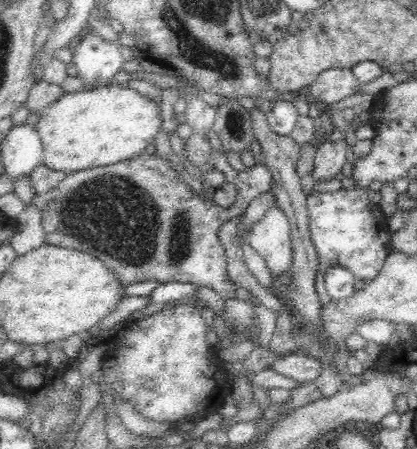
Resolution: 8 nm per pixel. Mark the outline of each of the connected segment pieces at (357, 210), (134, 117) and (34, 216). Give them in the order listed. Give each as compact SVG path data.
M364 187L352 189L341 188L332 192L315 192L307 196L309 213L309 231L319 259L318 269L324 274L330 267L343 266L352 272L357 279L376 278L382 270L388 253L393 250L391 233L388 228L388 218L381 211L379 203L373 203L368 198Z
M120 81L78 92L65 92L45 108L34 129L42 139L42 164L71 173L130 160L145 152L161 130L160 105Z
M29 203L20 215L20 225L16 227L16 232L10 240L17 257L45 244L42 216L42 210L32 203Z

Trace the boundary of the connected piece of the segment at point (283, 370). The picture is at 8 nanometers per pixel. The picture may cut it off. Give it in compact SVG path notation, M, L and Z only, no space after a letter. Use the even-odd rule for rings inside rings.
M288 352L278 355L274 362L270 362L270 369L286 378L292 378L300 384L309 383L317 378L322 368L322 363L312 356L298 356Z

